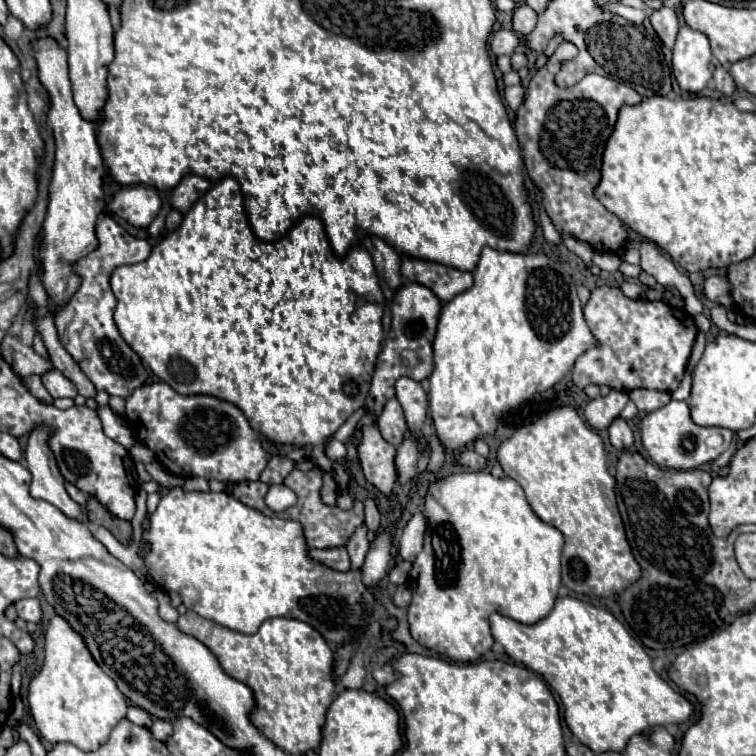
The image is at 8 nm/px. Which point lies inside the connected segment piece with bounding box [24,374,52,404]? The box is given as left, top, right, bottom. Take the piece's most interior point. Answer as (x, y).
(33, 382)

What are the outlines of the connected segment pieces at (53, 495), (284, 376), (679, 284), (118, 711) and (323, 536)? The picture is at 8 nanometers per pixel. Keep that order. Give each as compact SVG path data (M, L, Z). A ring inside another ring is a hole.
M40 424L36 426L28 436L28 448L26 448L26 466L32 474L30 494L34 498L46 500L60 508L66 516L82 520L80 518L80 506L66 494L64 490L64 478L58 470L56 458L48 446L50 436L54 434L52 428Z
M228 176L228 178L222 178L222 182L218 182L216 186L212 186L192 206L192 210L188 214L184 214L180 228L170 232L168 236L164 236L164 240L154 246L148 260L144 260L140 264L116 268L110 284L112 284L112 292L118 300L118 306L116 306L116 312L114 312L114 322L116 322L122 338L152 368L152 372L160 380L164 380L166 384L170 382L170 386L182 396L210 394L210 396L216 396L216 398L222 398L222 400L236 404L248 416L248 422L252 424L252 428L258 430L260 434L264 434L272 442L292 444L292 446L312 446L314 448L312 450L314 464L332 474L334 480L338 482L340 490L348 488L350 474L345 471L340 463L337 470L337 463L332 462L324 455L324 442L346 422L346 418L350 414L354 414L358 408L364 406L366 394L370 390L370 378L372 378L372 372L374 372L374 364L376 364L376 358L378 358L380 348L382 348L384 294L380 290L380 282L378 282L378 274L374 270L374 262L364 248L354 248L344 258L338 258L330 248L330 242L328 242L328 236L324 232L320 218L314 218L314 216L302 218L278 242L258 240L254 236L250 222L248 222L248 216L244 212L244 196L242 196L240 184L234 178Z
M642 242L640 244L640 266L644 272L648 272L650 276L654 276L658 280L658 284L662 286L675 286L680 292L680 296L684 298L685 310L688 314L695 316L703 311L703 304L697 298L693 285L689 277L680 274L674 266L674 262L670 258L664 258L660 250L656 250L656 246L652 242Z
M54 616L46 628L46 658L42 670L30 682L28 702L30 714L34 716L40 734L50 744L70 742L84 752L94 752L102 744L106 744L112 728L126 716L128 708L126 698L116 688L116 682L108 674L104 674L104 670L92 660L92 656L88 656L88 648L84 648L82 636L76 636L76 632L72 632L72 628L68 628L68 622L60 616Z
M292 470L284 484L296 492L298 502L294 508L284 510L276 516L280 518L294 518L300 520L304 526L304 536L308 546L312 548L334 548L334 546L344 546L350 538L350 534L356 530L356 526L360 526L364 522L364 506L360 500L354 500L354 508L352 510L342 510L336 506L326 506L320 500L320 484L322 484L322 476L320 470L310 470L310 472L302 472L302 470Z

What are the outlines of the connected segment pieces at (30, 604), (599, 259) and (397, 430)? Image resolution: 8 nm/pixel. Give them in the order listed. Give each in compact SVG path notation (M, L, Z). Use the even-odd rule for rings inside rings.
M24 598L16 602L18 616L24 618L26 622L38 624L42 620L42 610L40 610L40 600L38 598Z
M596 252L594 254L594 264L598 264L602 270L606 270L606 272L616 272L618 270L618 266L620 266L620 258L616 256L616 254L612 254L612 252L606 252L606 254L600 254L600 252Z
M396 398L386 402L386 406L378 418L378 430L382 432L386 442L390 442L394 446L402 444L404 434L406 434L406 420L404 420L402 406Z

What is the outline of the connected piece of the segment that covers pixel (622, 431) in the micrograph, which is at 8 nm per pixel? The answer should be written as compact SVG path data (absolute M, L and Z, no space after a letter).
M620 416L612 420L608 432L610 432L610 442L612 442L614 448L624 450L624 448L630 448L632 442L634 442L634 436L632 436L632 430L630 430L628 422Z

